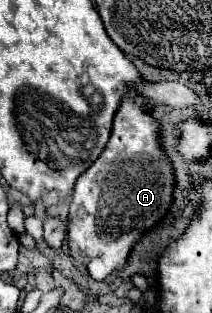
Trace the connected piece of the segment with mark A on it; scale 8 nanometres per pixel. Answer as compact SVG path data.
M126 99L114 113L112 133L104 151L92 163L92 167L88 167L78 177L74 185L68 215L68 251L72 259L82 263L92 279L96 281L106 279L114 269L126 263L126 257L132 245L140 239L140 235L152 229L166 215L172 203L172 189L174 173L158 143L158 123L140 105L136 105L132 99Z

